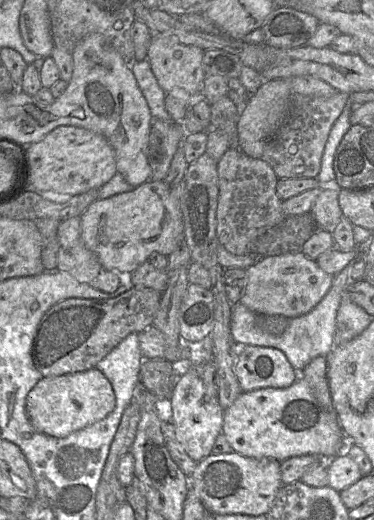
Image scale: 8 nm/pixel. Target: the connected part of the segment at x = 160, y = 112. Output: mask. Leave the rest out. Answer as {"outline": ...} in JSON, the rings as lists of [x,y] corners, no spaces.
{"outline":[[[148,60],[135,61],[131,70],[143,93],[153,120],[161,120],[166,123],[174,122],[165,108],[166,93],[159,86]]]}

